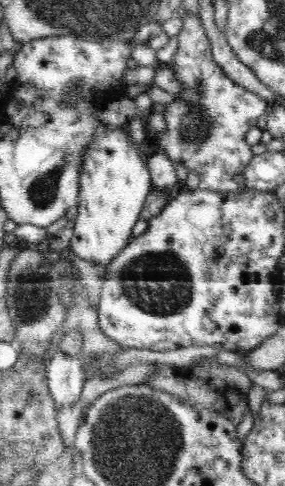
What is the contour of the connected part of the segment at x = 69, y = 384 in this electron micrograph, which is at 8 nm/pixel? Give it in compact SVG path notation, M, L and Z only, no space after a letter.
M58 350L46 362L45 370L47 386L57 408L74 406L87 380L82 359Z

